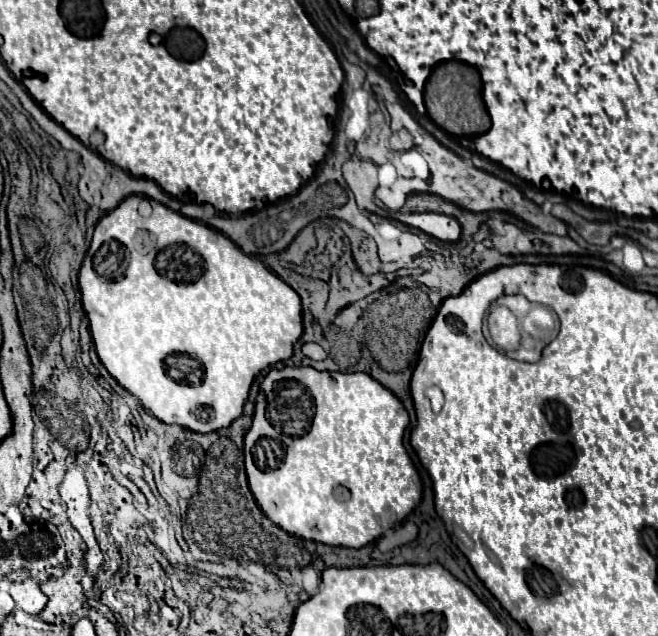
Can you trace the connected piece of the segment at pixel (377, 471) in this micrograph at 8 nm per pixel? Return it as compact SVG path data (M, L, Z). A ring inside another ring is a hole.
M311 366L305 368L273 368L271 374L265 376L265 380L261 382L261 390L267 396L267 410L263 416L255 414L253 416L253 424L249 428L249 432L245 434L245 470L247 470L247 478L249 478L249 488L259 504L259 508L267 514L267 518L271 522L275 522L279 528L283 528L285 532L305 538L305 540L313 540L319 544L329 544L329 546L345 546L345 548L363 548L369 542L381 538L385 534L387 528L401 524L419 504L421 500L421 478L403 446L403 434L405 428L409 424L409 414L403 408L403 404L391 394L391 390L387 390L385 386L381 386L379 382L375 382L369 374L363 372L353 372L353 374L343 374L343 372L319 372ZM335 488L345 488L349 490L349 498L347 500L337 500Z

